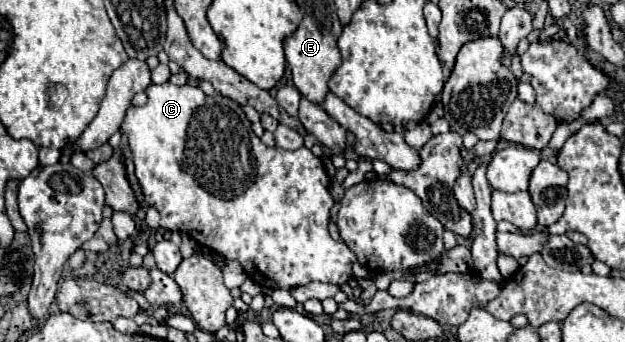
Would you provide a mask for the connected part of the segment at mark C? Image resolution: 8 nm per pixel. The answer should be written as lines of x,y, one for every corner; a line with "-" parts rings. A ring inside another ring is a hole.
171,82
165,84
151,84
147,90
149,102
141,108
129,108
125,114
125,120
121,124
121,134
127,136
129,148
131,148
131,156
133,156
133,164
135,164
135,176
139,180
141,192
145,202
155,208
161,214
161,228
169,230
169,232
183,232
187,236
191,236
193,240
197,240
201,246
207,246
215,252
219,252
225,260
237,260
245,274
255,280
259,286
263,288
283,288
283,290
291,290
309,282
327,282
327,284
345,284
353,272
353,262
357,262
357,256
349,250
349,246
345,246
343,242
335,242
327,230
329,226
329,212
333,208
333,198
329,194
329,176
327,170
321,162
321,158
313,156
311,150
307,148
299,148
299,150
281,150
279,146
269,148
265,144
261,144
253,132
251,132
251,122
245,118
241,106
225,96
207,96
203,94
201,88
183,84
183,86
175,86

